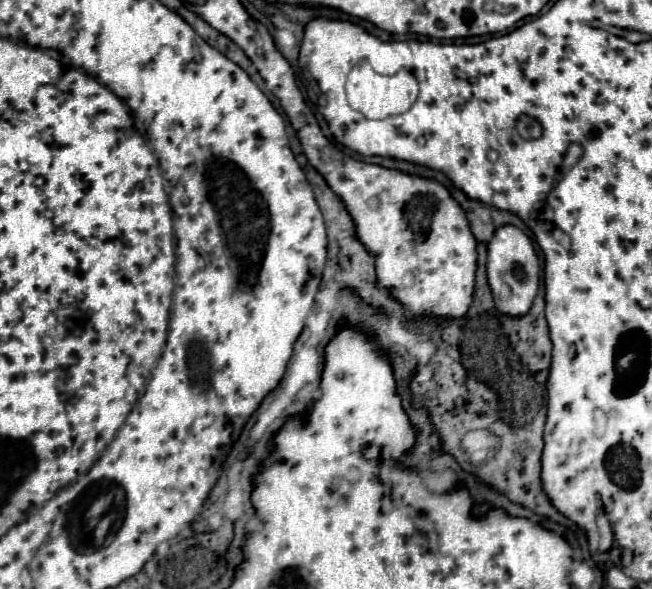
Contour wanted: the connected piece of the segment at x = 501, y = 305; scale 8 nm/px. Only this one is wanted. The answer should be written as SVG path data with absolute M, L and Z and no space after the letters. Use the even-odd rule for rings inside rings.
M516 225L498 227L488 245L486 269L488 269L488 283L494 293L498 311L508 313L508 315L524 315L530 309L530 305L538 293L538 281L540 281L538 279L540 265L538 265L538 255L534 251L532 239ZM498 281L502 281L508 289L502 291Z

